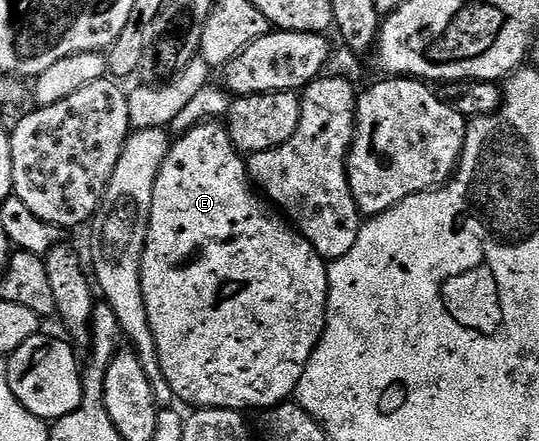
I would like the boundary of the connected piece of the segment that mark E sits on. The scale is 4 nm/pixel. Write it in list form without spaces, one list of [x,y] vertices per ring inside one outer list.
[[[216,121],[200,123],[171,144],[154,182],[153,207],[141,259],[141,285],[146,315],[153,333],[154,352],[160,359],[162,373],[170,389],[180,403],[193,403],[191,406],[196,409],[217,407],[244,413],[247,407],[271,409],[295,396],[298,381],[302,381],[302,373],[324,332],[328,308],[328,263],[275,206],[265,202],[254,190],[254,184],[248,177],[245,156],[236,150],[228,136],[227,126]]]

